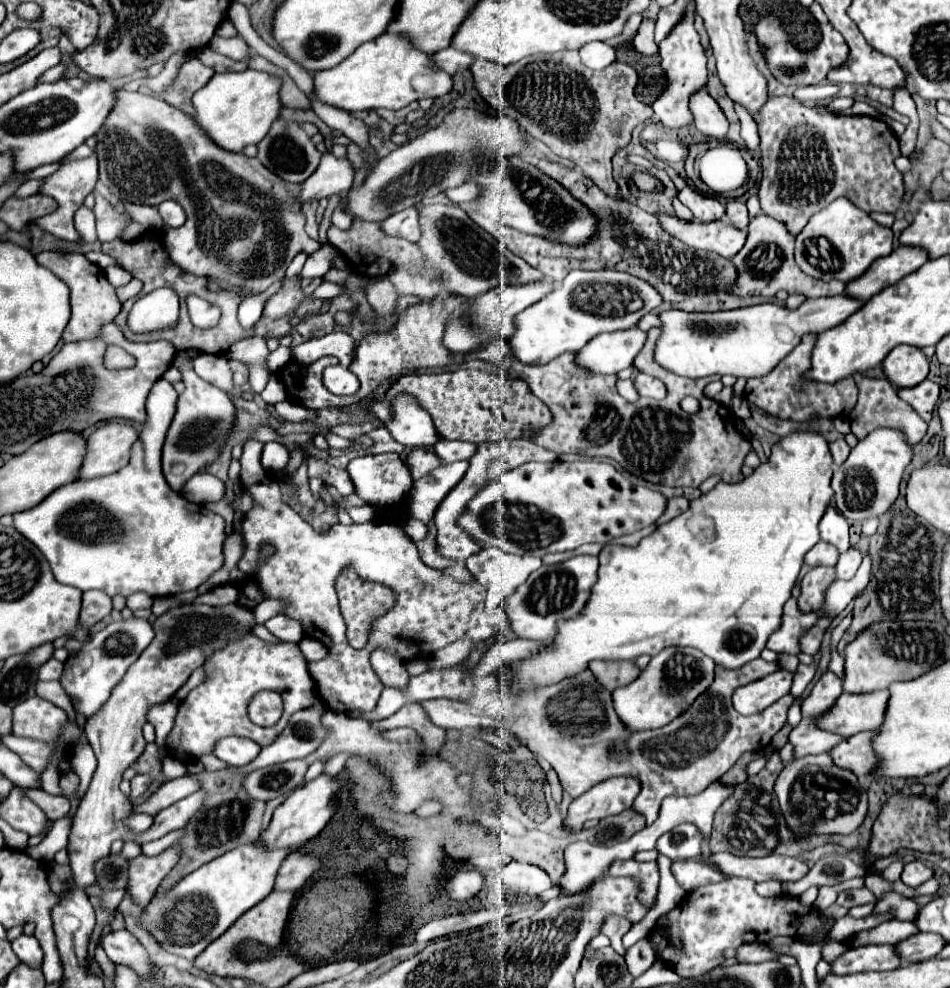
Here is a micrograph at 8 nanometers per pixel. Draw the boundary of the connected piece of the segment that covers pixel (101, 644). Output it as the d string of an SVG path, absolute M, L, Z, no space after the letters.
M127 618L119 622L111 622L103 630L99 630L93 638L89 638L83 648L69 656L65 662L65 670L61 676L61 684L71 700L79 700L79 710L89 718L93 716L111 694L113 686L123 678L127 668L141 656L141 652L153 640L153 626L145 618Z

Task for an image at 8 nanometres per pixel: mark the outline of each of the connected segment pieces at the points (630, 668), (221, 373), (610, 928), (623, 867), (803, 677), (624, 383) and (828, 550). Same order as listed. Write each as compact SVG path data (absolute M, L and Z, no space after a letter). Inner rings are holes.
M595 660L595 662L591 662L589 670L595 674L595 680L609 692L633 682L641 672L635 666L635 662L629 662L629 660L617 660L617 662Z
M199 354L197 358L191 360L191 368L195 370L197 376L203 380L211 382L213 386L229 392L233 388L231 382L231 370L227 366L225 356L215 356L215 354Z
M611 916L611 918L607 918L607 922L601 924L599 932L605 934L605 936L611 940L611 946L613 946L619 954L623 954L625 948L623 948L623 944L621 944L621 938L623 938L623 934L625 934L629 928L631 928L631 922L627 922L627 918L615 918L615 916Z
M613 862L609 876L627 876L627 878L639 878L639 902L643 906L651 908L657 900L657 888L659 888L659 870L657 862Z
M819 649L818 652L814 655L814 662L811 665L799 664L790 690L790 693L793 695L793 697L800 696L813 680L820 660L821 654Z
M617 380L617 392L623 396L623 398L629 398L631 402L635 402L639 398L635 386L633 386L633 380Z
M817 542L807 554L805 554L805 564L815 568L815 566L835 566L839 554L837 550L827 544L827 542Z

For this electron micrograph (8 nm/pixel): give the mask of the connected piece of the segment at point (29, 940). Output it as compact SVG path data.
M19 936L11 942L13 952L17 954L17 958L29 966L41 966L43 962L43 950L39 946L39 942L33 936Z

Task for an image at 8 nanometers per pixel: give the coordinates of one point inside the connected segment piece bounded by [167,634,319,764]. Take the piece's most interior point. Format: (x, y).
(218, 708)

